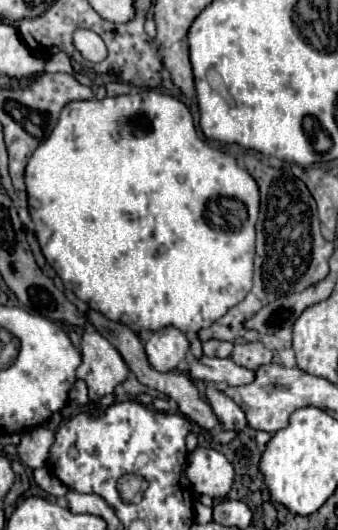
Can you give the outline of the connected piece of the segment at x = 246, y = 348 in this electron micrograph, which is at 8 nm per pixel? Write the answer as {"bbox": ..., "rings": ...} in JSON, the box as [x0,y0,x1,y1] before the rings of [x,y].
{"bbox":[232,342,274,368],"rings":[[[250,342],[250,344],[236,344],[232,352],[232,360],[246,368],[260,368],[264,364],[270,364],[274,358],[274,352],[264,346],[262,342]]]}

